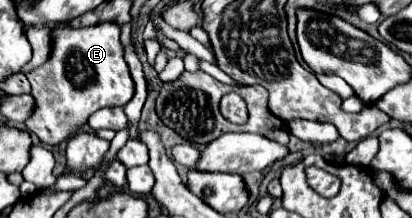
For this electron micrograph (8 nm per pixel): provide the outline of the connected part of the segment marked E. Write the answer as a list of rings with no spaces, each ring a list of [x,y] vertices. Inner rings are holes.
[[[111,21],[79,29],[73,29],[69,23],[61,23],[61,29],[53,29],[49,59],[27,73],[31,95],[39,101],[39,107],[25,125],[43,143],[59,145],[67,141],[87,123],[89,115],[103,107],[123,107],[133,97],[135,83],[123,57],[119,35],[121,27]]]

